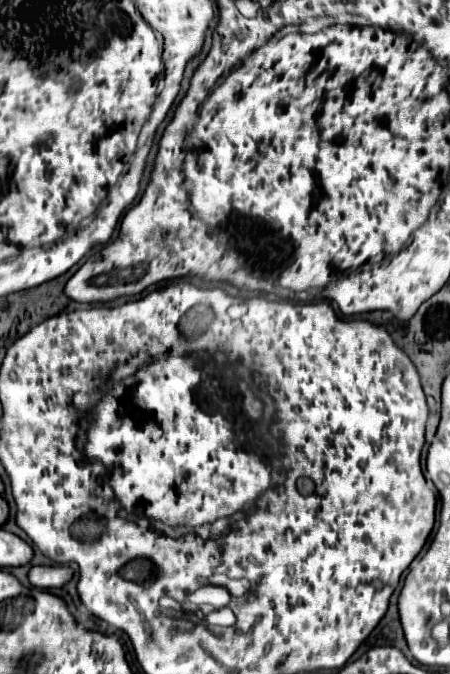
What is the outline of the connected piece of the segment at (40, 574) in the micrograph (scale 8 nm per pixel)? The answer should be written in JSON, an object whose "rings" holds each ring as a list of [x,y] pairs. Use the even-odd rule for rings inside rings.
{"rings":[[[32,567],[28,579],[38,589],[60,589],[72,579],[70,567]]]}

